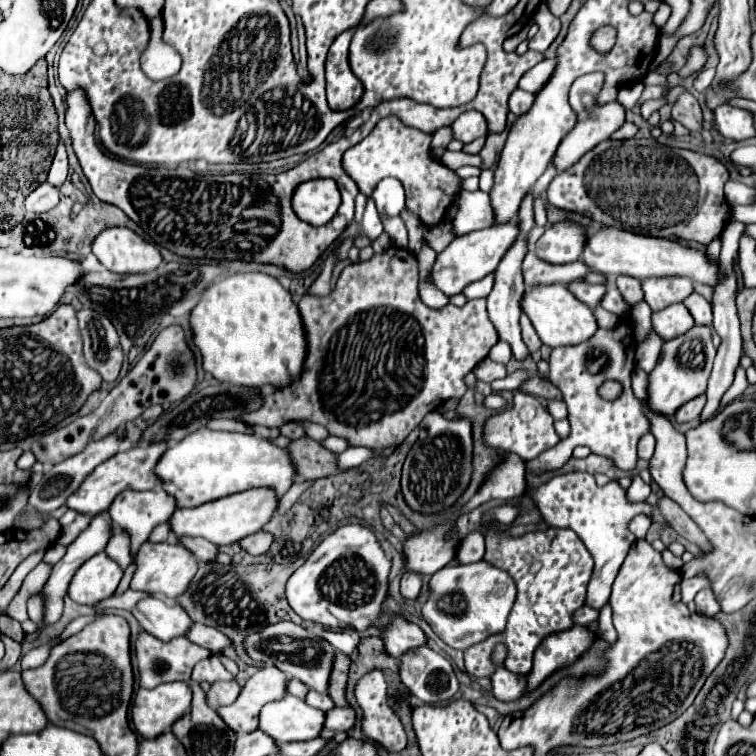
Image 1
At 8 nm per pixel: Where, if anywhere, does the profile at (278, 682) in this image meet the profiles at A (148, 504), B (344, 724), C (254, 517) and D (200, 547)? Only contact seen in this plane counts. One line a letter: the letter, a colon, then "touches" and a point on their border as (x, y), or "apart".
A: apart
B: apart
C: apart
D: apart

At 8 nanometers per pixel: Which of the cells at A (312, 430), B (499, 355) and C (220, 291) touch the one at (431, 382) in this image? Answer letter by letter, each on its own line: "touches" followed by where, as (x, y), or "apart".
A: touches (315, 423)
B: touches (490, 347)
C: touches (304, 359)

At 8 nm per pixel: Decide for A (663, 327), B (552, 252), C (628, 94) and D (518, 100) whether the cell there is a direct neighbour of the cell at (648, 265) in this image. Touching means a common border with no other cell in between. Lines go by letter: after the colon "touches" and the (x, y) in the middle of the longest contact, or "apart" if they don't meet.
A: apart
B: touches (584, 246)
C: apart
D: apart

